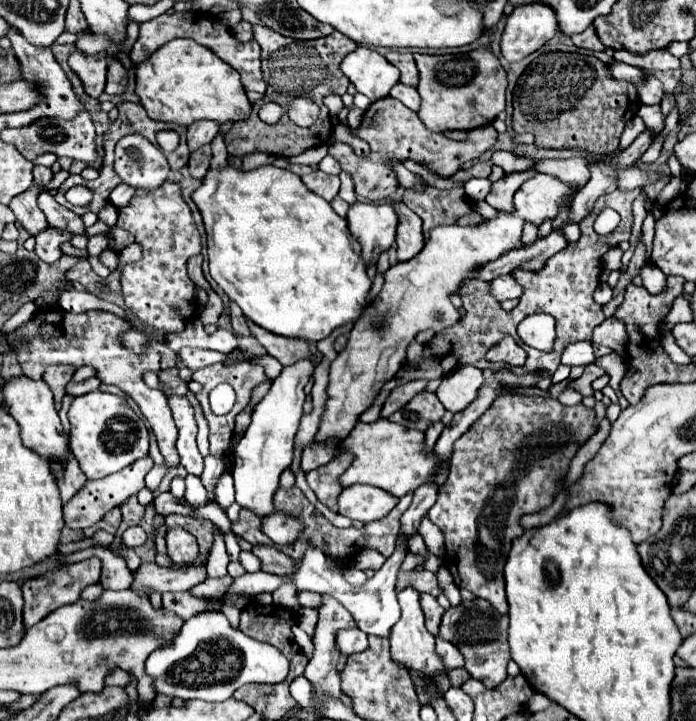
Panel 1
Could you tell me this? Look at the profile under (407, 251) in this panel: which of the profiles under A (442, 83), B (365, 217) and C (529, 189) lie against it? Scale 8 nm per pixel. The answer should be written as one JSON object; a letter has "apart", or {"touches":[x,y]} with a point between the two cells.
{"A":"apart","B":{"touches":[397,222]},"C":{"touches":[413,255]}}

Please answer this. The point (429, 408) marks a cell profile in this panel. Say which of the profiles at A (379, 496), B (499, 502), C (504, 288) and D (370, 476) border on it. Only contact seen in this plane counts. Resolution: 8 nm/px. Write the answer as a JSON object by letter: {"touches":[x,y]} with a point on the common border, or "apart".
{"A":"apart","B":"apart","C":"apart","D":{"touches":[405,425]}}

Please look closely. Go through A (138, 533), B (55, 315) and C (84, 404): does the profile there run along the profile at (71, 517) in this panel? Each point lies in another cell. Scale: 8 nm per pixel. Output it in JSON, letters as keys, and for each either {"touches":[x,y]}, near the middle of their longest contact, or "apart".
{"A":"apart","B":{"touches":[146,474]},"C":{"touches":[119,469]}}

